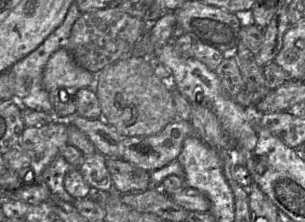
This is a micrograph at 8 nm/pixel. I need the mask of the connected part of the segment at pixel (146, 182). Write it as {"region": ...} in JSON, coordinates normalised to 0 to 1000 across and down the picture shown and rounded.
{"region":[[[354,712],[351,757],[374,829],[374,856],[384,869],[472,865],[495,842],[489,775],[433,743],[400,712]]]}

